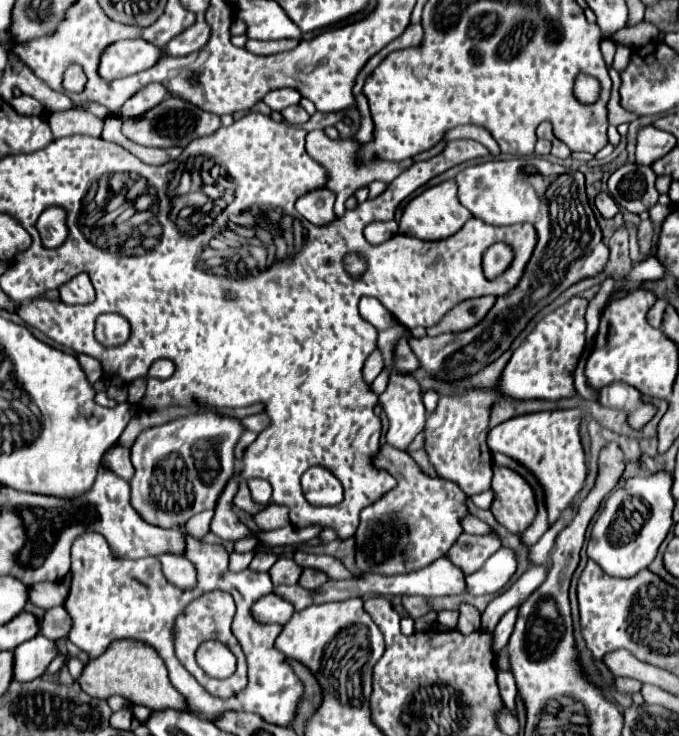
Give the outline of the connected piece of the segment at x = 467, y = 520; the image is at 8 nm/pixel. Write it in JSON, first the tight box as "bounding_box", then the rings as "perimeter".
{"bounding_box":[460,516,492,534],"perimeter":[[[464,516],[464,518],[460,520],[460,524],[462,524],[462,530],[468,532],[468,534],[484,534],[484,532],[490,532],[490,530],[492,530],[486,522],[482,522],[482,520],[476,518],[476,516]]]}

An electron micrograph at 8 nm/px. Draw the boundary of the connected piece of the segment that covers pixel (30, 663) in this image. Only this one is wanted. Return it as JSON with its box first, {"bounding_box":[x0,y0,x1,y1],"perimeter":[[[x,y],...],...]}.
{"bounding_box":[14,634,58,680],"perimeter":[[[42,634],[20,644],[14,650],[14,680],[36,680],[40,678],[48,664],[58,656],[58,648],[52,640]]]}

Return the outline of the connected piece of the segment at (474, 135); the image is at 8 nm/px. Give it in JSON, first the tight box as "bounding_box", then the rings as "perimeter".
{"bounding_box":[442,126,500,158],"perimeter":[[[458,126],[458,128],[448,130],[442,140],[444,140],[444,142],[450,142],[450,140],[460,140],[460,138],[476,140],[476,142],[480,142],[482,146],[486,146],[494,158],[500,156],[500,148],[498,148],[496,140],[494,140],[494,138],[488,134],[488,130],[484,130],[484,128],[478,128],[478,126]]]}

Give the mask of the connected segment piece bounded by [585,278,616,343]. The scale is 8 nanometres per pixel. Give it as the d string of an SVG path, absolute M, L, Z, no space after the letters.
M607 278L602 283L598 293L588 304L588 308L585 314L587 343L589 343L597 334L601 312L609 301L609 297L615 286L616 284L614 280L612 280L612 278Z

